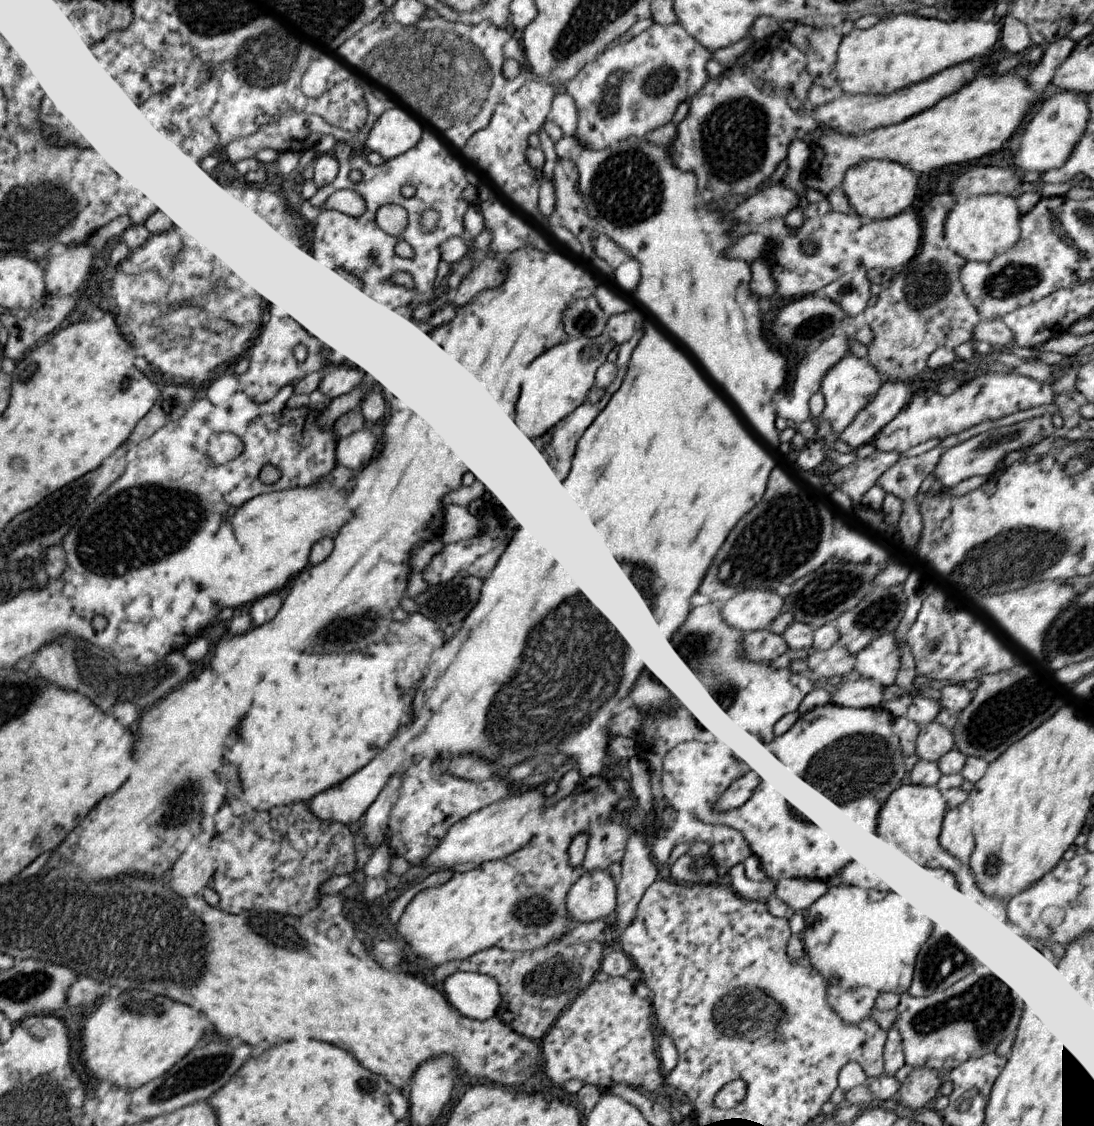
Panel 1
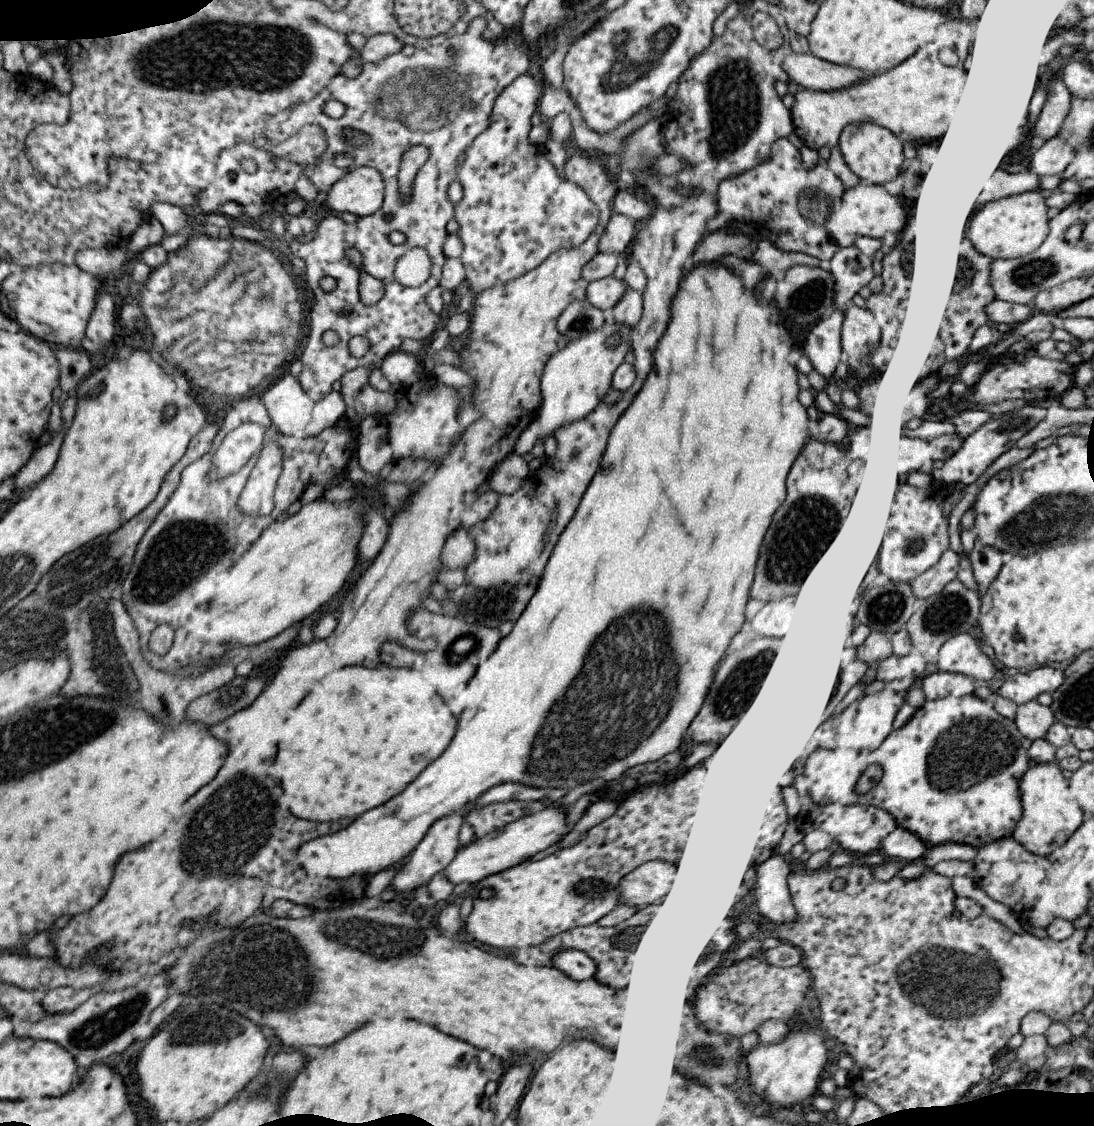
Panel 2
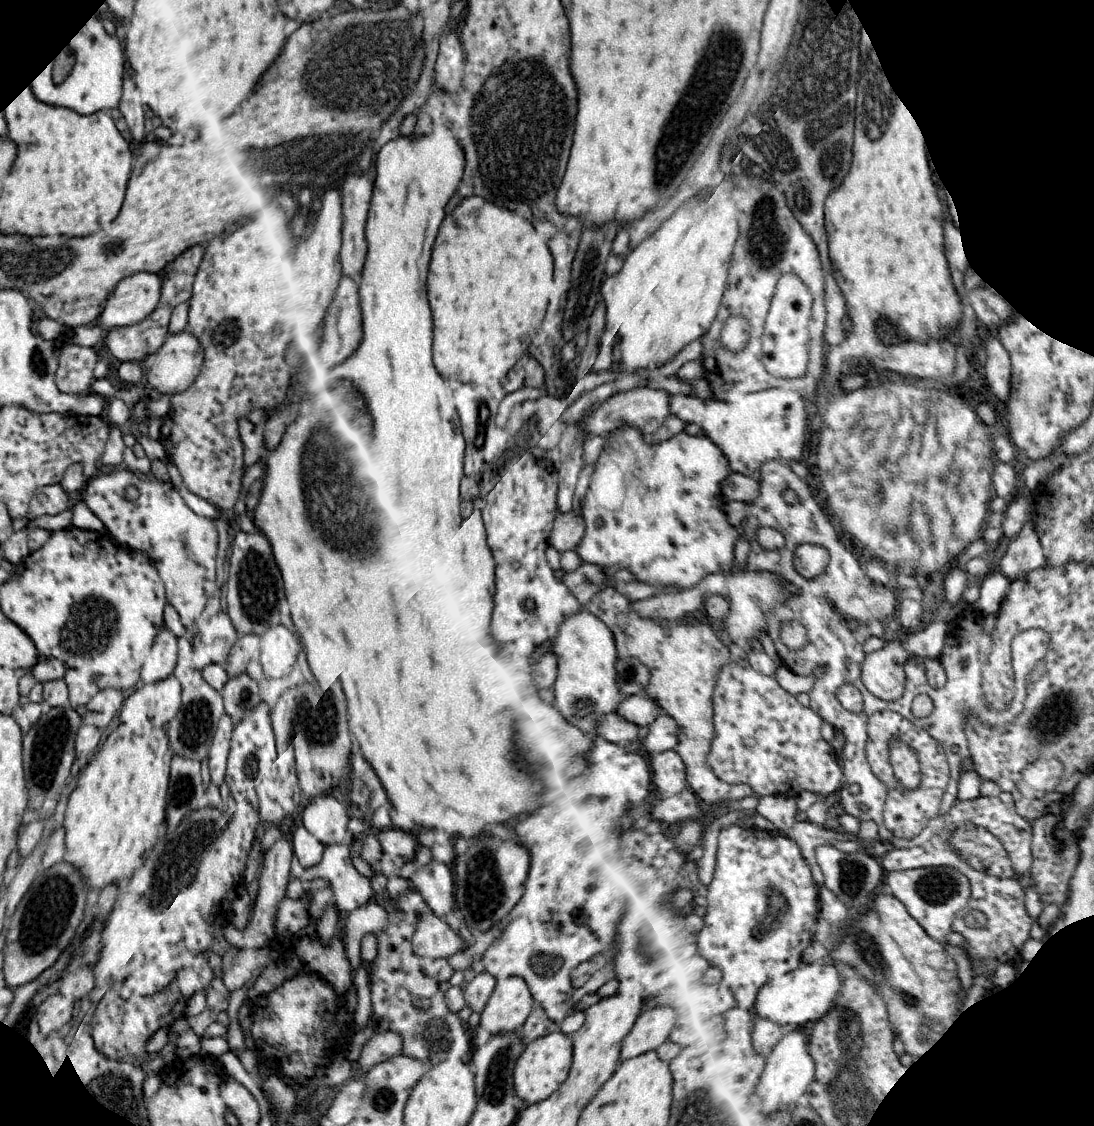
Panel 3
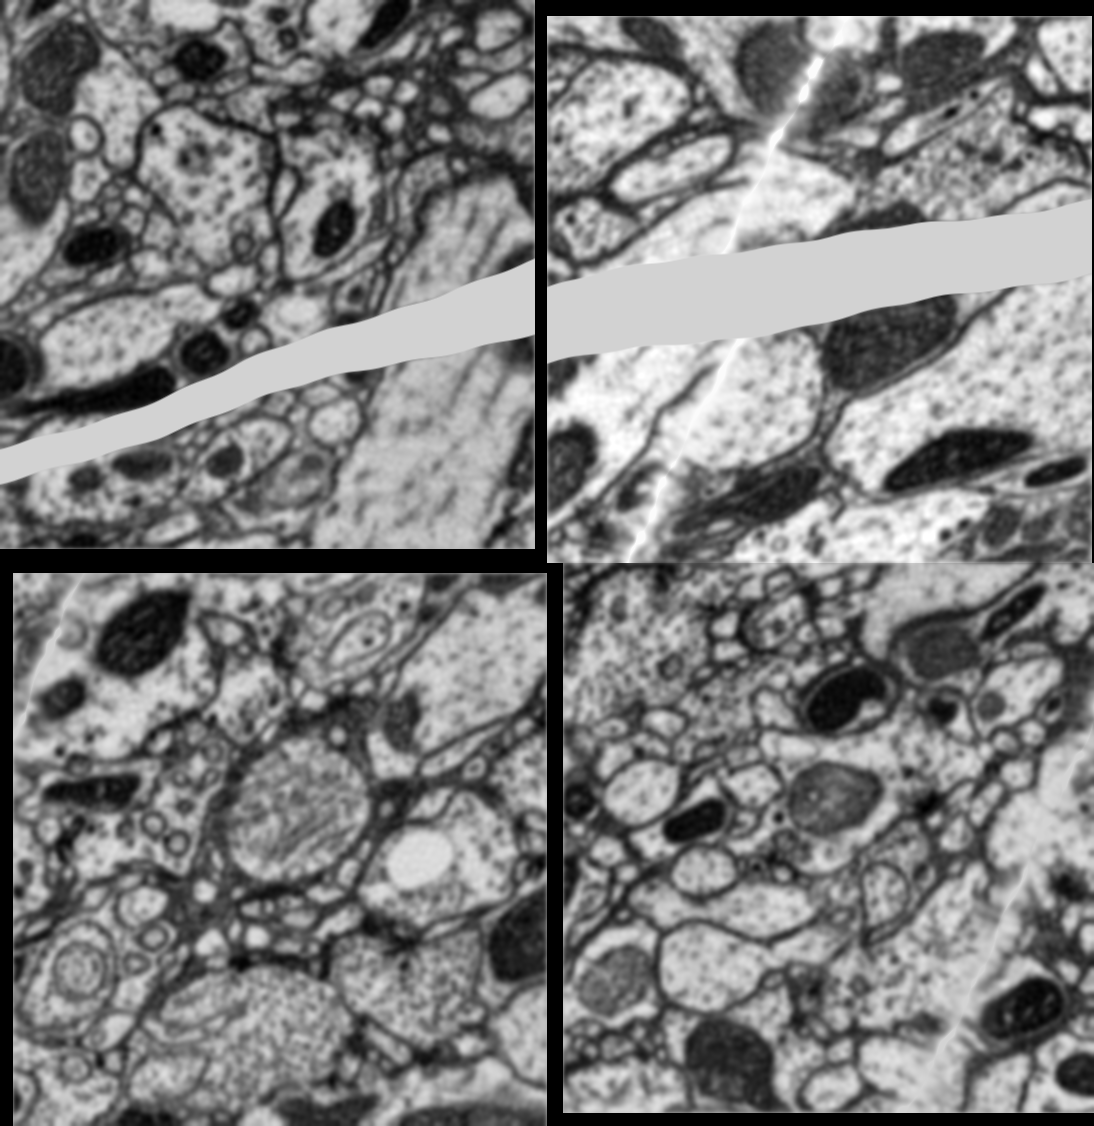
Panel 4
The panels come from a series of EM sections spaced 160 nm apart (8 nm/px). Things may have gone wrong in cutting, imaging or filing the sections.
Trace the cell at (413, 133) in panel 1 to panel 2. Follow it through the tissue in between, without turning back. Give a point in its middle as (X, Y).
(358, 193)

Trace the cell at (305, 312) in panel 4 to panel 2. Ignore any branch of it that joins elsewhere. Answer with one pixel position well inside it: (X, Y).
(895, 668)

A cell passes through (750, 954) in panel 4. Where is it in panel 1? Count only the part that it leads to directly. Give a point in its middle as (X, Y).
(900, 51)

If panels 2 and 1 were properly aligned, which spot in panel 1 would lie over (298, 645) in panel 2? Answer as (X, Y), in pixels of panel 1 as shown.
(248, 624)

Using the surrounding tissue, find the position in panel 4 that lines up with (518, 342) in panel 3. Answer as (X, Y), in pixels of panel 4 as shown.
(727, 465)

